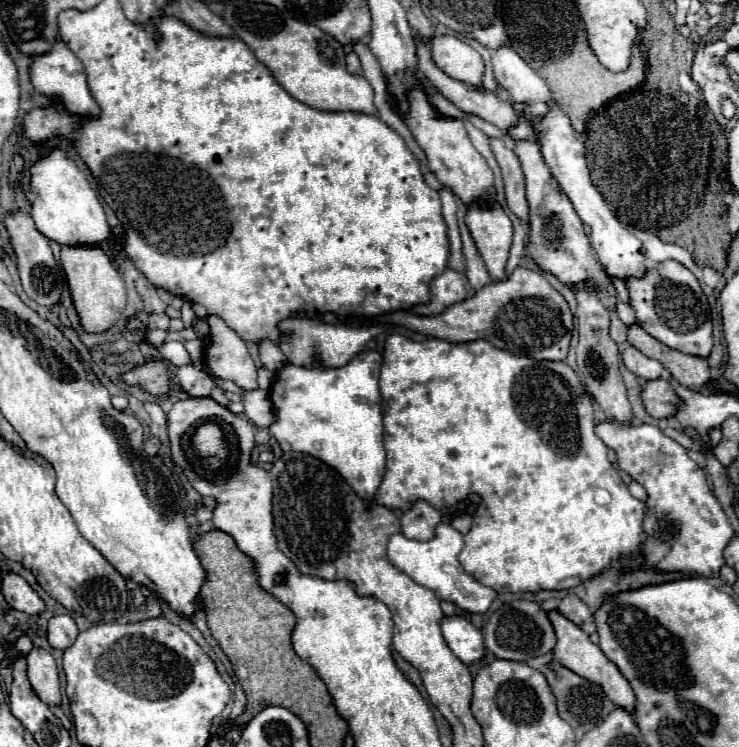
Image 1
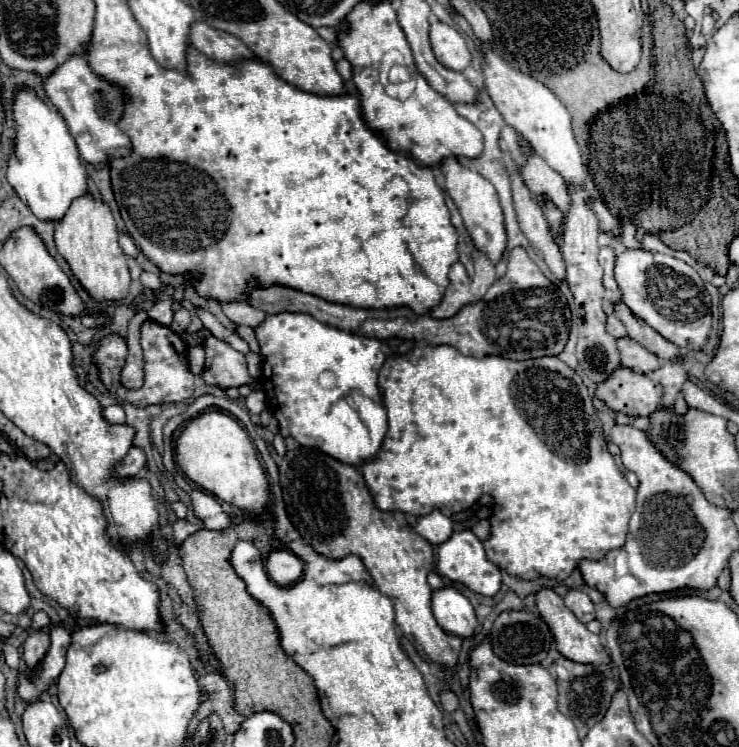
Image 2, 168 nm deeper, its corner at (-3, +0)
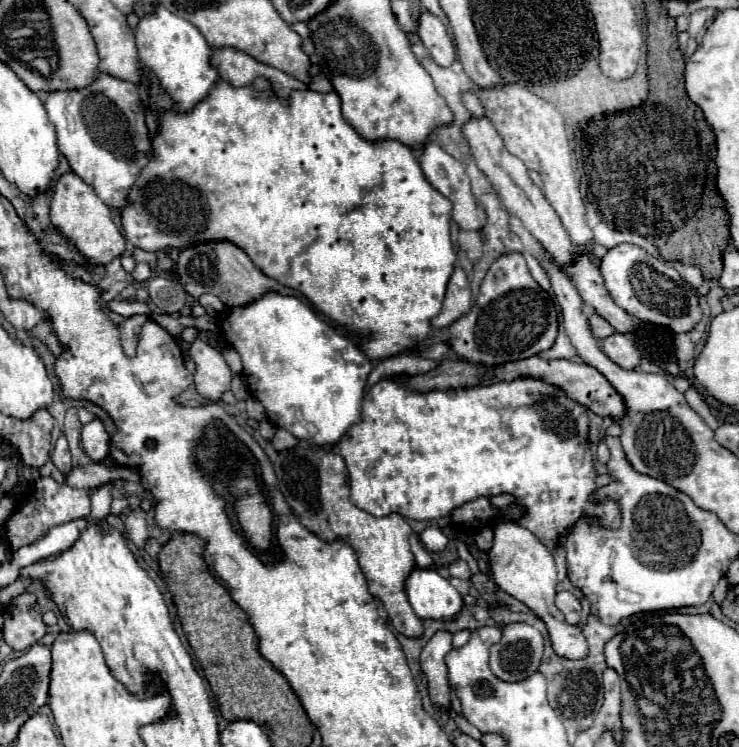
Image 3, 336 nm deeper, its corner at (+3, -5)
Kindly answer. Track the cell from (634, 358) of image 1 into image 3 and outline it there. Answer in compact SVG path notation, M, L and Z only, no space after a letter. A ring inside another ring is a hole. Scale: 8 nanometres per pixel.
M614 333L608 339L602 341L602 351L620 367L624 369L634 369L640 363L640 353L634 347L634 343L622 335L622 333Z

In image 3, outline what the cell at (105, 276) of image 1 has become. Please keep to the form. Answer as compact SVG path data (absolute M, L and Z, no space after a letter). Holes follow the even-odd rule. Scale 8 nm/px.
M64 173L58 177L52 205L50 205L50 219L58 227L58 231L70 239L76 249L82 251L84 257L88 257L92 263L108 263L114 257L120 257L124 253L124 235L112 221L110 207L96 195L96 191L84 183L76 173Z

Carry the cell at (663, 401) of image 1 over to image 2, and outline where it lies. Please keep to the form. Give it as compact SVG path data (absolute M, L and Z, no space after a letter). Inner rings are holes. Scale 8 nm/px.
M618 368L606 382L596 388L596 396L614 412L628 416L650 416L662 408L664 388L648 376L628 368Z

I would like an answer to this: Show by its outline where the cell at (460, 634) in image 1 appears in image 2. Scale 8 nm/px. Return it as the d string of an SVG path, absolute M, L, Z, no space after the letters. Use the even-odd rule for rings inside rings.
M446 586L442 590L434 590L432 594L432 610L436 622L442 630L458 638L472 638L478 626L476 614L468 598L458 592L454 586Z

